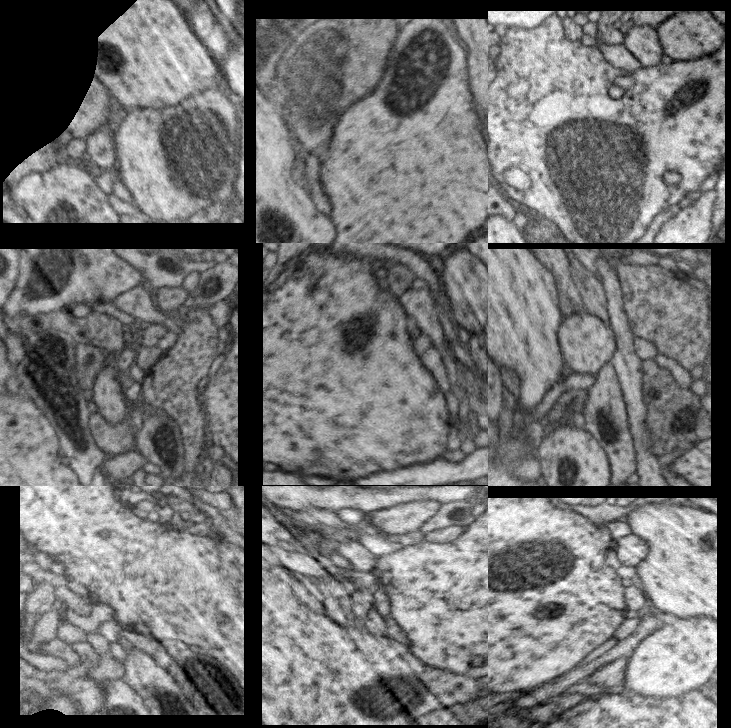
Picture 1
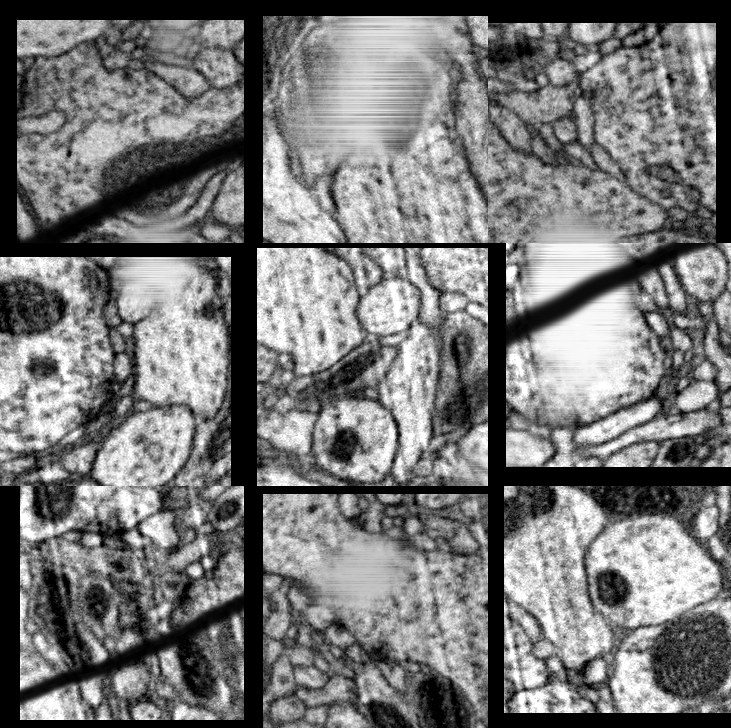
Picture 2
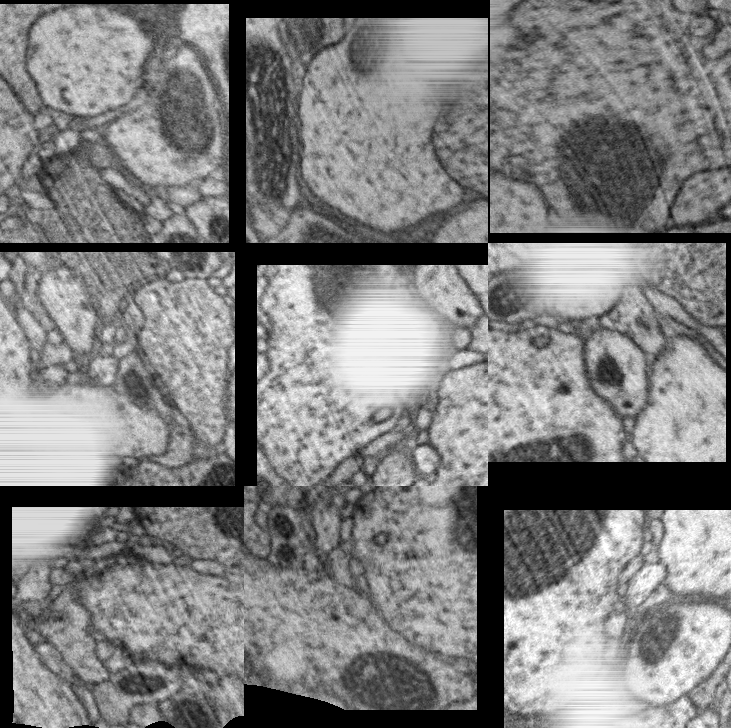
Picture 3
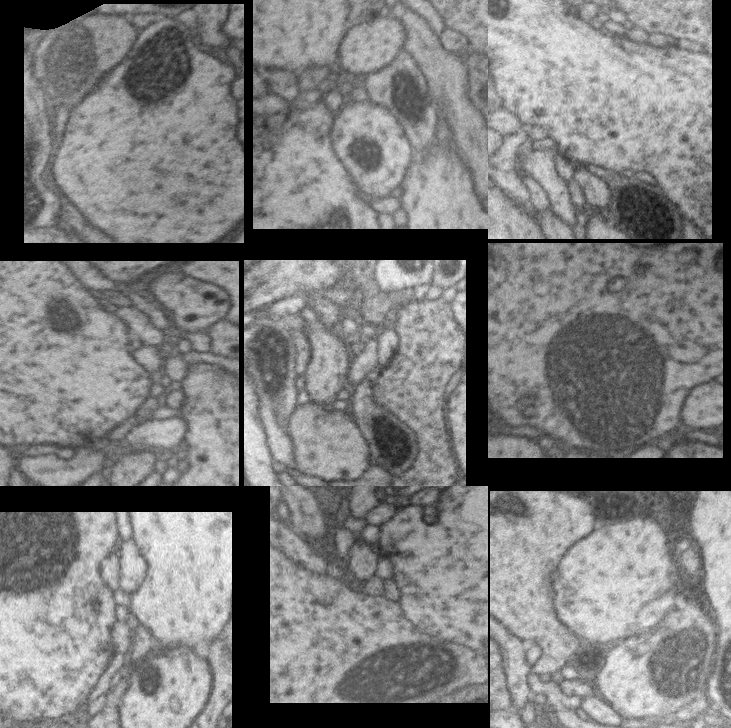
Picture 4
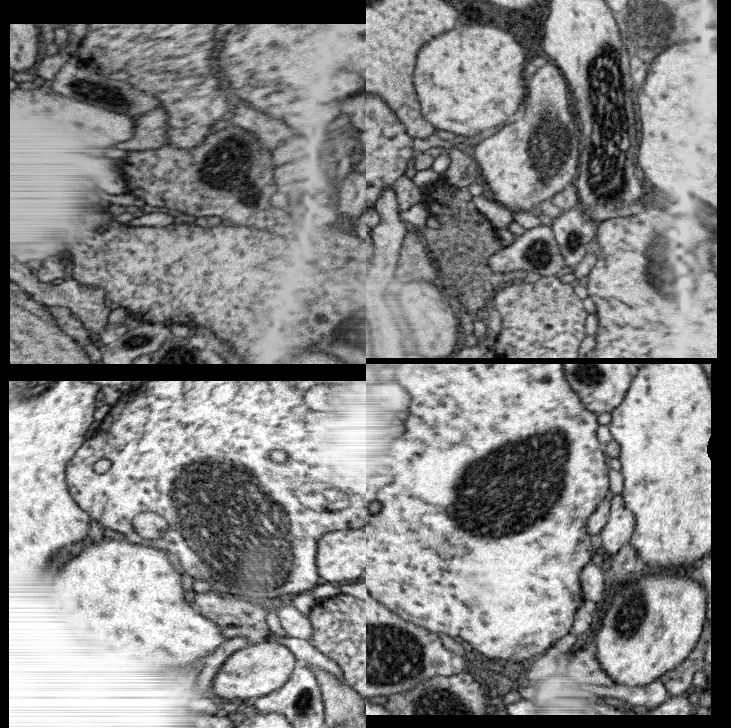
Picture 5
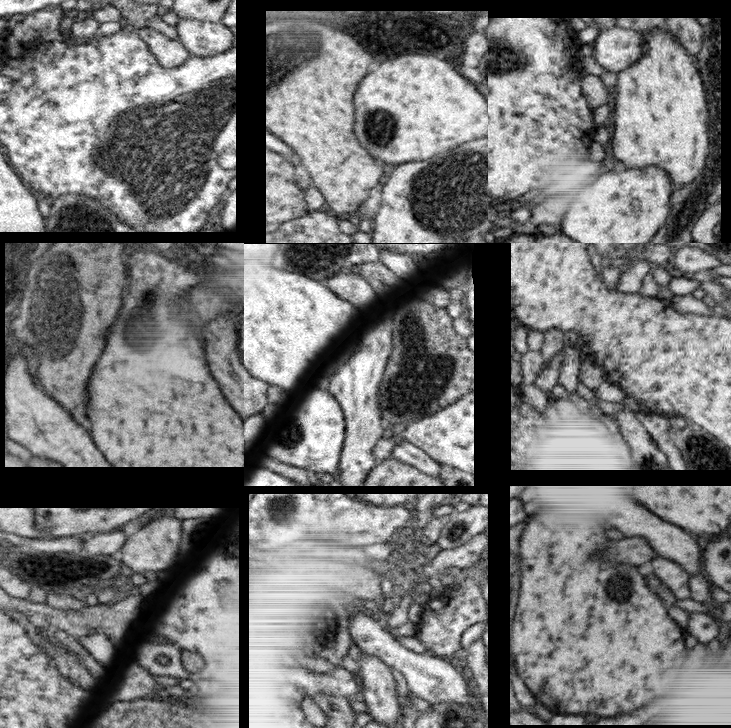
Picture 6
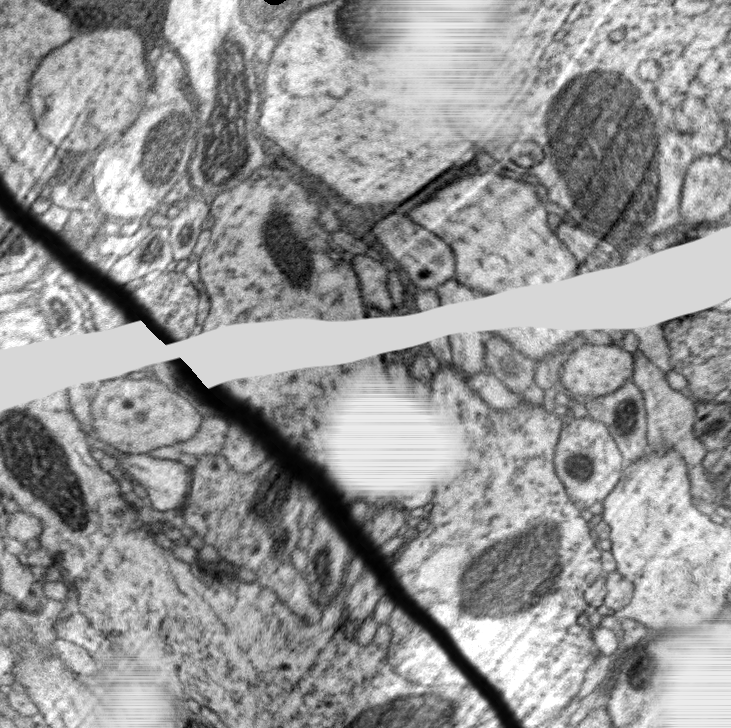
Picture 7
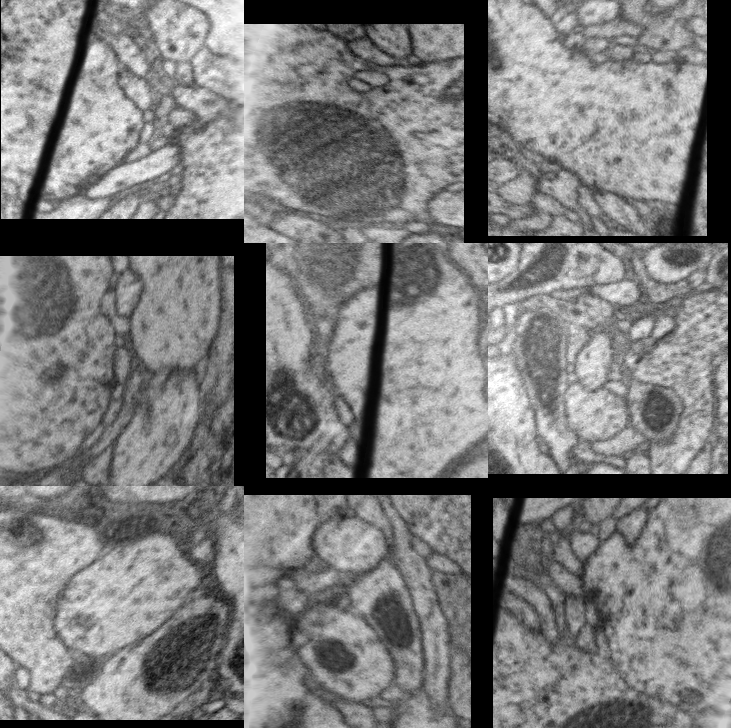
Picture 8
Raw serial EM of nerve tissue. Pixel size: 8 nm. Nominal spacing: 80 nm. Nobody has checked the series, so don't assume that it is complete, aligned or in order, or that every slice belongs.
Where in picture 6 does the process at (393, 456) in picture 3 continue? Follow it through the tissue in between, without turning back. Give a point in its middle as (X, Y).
(155, 547)

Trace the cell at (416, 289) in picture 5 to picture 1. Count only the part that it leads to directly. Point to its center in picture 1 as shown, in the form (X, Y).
(107, 398)

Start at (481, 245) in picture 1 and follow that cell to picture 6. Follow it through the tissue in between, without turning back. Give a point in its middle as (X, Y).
(294, 333)

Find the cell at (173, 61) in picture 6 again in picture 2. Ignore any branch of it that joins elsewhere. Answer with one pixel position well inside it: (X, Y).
(188, 83)

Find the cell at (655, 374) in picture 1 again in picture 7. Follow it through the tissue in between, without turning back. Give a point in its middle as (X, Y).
(713, 424)

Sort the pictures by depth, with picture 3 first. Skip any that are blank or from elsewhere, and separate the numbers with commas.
3, 5, 7, 4, 8, 1, 2, 6

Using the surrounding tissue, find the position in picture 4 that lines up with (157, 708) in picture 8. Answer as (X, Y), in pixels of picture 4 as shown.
(654, 715)

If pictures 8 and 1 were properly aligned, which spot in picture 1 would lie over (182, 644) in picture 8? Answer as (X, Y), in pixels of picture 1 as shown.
(198, 132)

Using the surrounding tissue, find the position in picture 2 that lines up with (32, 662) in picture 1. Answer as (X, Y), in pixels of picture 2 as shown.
(269, 700)

